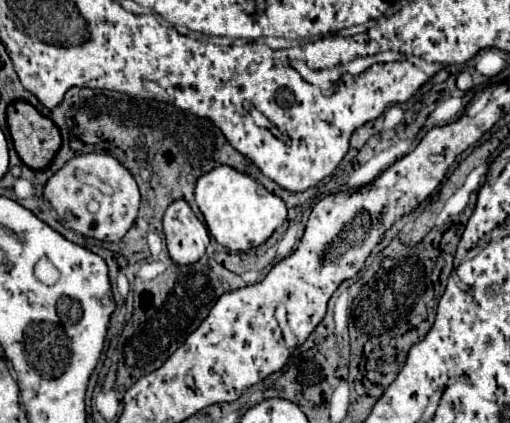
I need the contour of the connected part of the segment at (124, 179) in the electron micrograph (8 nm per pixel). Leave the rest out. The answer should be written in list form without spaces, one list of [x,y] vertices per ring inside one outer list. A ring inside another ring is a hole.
[[[101,153],[81,154],[67,161],[47,179],[43,195],[57,211],[61,223],[67,229],[99,241],[119,241],[131,229],[131,225],[134,225],[139,209],[139,189],[133,175],[115,157]],[[95,177],[101,183],[109,185],[109,195],[95,189]],[[91,201],[99,203],[97,211]],[[95,227],[99,227],[99,231],[95,231]]]

